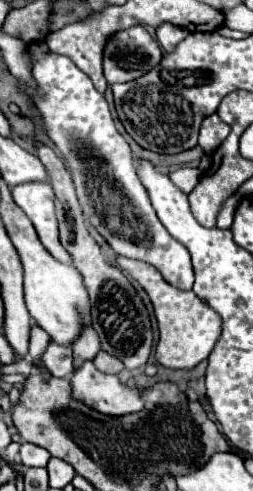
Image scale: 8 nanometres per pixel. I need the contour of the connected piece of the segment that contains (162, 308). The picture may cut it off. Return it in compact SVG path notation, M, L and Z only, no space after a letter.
M119 257L117 263L123 271L131 273L141 283L141 287L149 293L153 301L159 323L157 361L171 369L189 369L193 363L207 359L209 351L213 349L213 345L221 335L221 317L209 305L201 303L201 299L197 299L193 291L179 291L169 283L165 283L163 277L153 269L153 265L127 257Z

